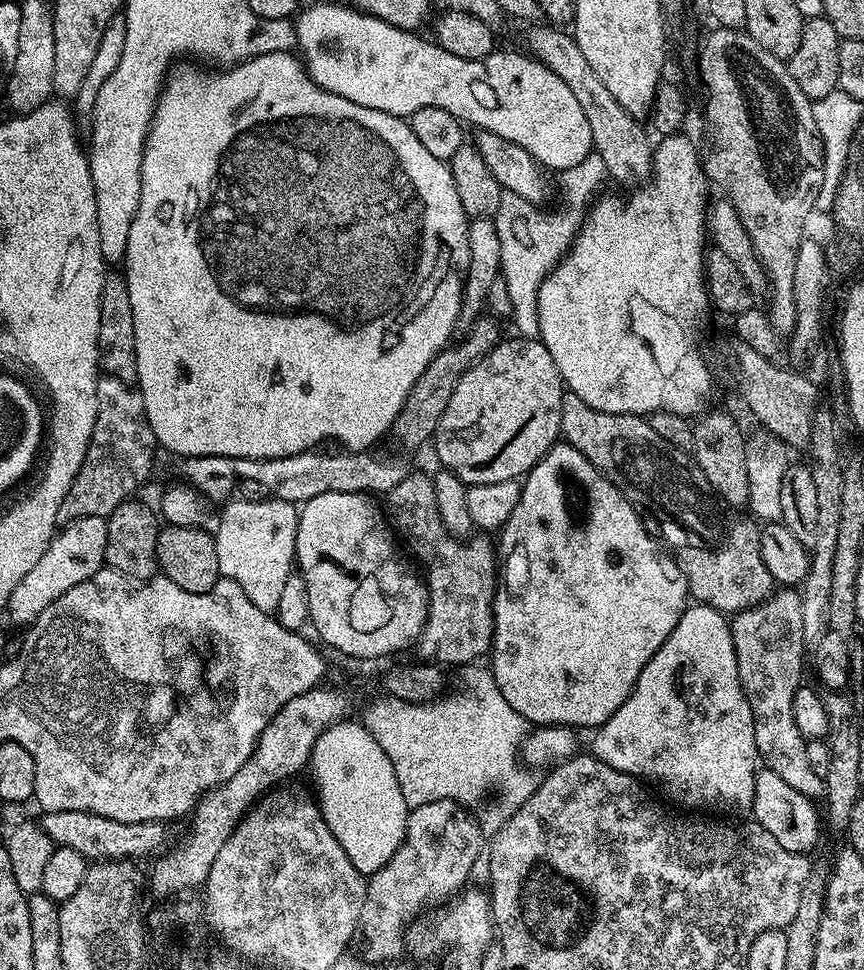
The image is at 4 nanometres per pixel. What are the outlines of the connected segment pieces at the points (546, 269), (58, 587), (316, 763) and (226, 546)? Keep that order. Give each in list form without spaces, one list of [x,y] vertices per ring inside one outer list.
[[[593,150],[589,156],[582,158],[582,162],[578,162],[578,166],[563,169],[559,176],[560,188],[564,191],[569,206],[576,212],[581,211],[579,214],[576,212],[540,212],[544,210],[531,204],[526,198],[518,198],[518,194],[504,191],[502,202],[494,217],[498,230],[498,242],[502,242],[500,275],[506,282],[506,290],[510,293],[510,306],[512,307],[510,320],[511,323],[516,323],[516,328],[520,331],[517,333],[526,340],[537,339],[540,334],[538,306],[536,305],[538,290],[549,272],[559,264],[560,259],[568,251],[576,233],[580,230],[581,213],[593,199],[592,191],[603,180],[606,180],[608,171],[606,162],[602,162],[599,154]]]
[[[91,515],[69,521],[54,535],[38,562],[27,572],[25,578],[11,592],[6,615],[16,624],[30,626],[42,610],[61,597],[62,594],[84,582],[102,568],[105,558],[108,521],[105,517]]]
[[[345,718],[314,742],[311,772],[316,779],[315,799],[326,826],[330,826],[330,834],[338,838],[338,846],[346,850],[346,858],[363,876],[373,876],[402,846],[410,811],[386,750],[378,746],[374,734],[363,723]]]
[[[232,498],[223,505],[224,513],[220,516],[220,525],[214,528],[216,545],[218,546],[218,566],[221,577],[238,582],[242,590],[246,590],[246,598],[258,606],[258,610],[272,614],[278,606],[278,597],[282,595],[282,586],[286,586],[286,578],[293,575],[296,559],[296,531],[298,530],[298,508],[284,500],[260,498],[257,504],[247,504],[244,500]]]

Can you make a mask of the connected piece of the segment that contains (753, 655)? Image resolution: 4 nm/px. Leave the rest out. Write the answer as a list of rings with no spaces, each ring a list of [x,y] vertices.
[[[784,586],[779,590],[773,591],[768,599],[763,600],[760,604],[755,604],[752,608],[747,608],[741,612],[735,613],[730,620],[732,626],[732,641],[734,642],[734,654],[738,658],[738,678],[742,690],[746,694],[746,698],[750,702],[750,710],[754,714],[754,742],[756,743],[756,751],[759,759],[762,761],[763,767],[774,770],[774,774],[778,774],[778,778],[782,778],[782,782],[787,782],[794,790],[798,790],[798,794],[809,798],[820,798],[824,795],[824,778],[818,774],[814,774],[814,770],[810,767],[810,761],[806,755],[806,746],[808,740],[798,730],[798,724],[794,722],[794,694],[800,687],[804,676],[804,645],[806,639],[803,628],[803,603],[800,601],[800,592],[795,587]]]

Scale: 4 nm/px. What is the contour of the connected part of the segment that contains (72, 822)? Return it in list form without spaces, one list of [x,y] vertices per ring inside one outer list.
[[[78,810],[44,812],[41,817],[38,820],[40,828],[46,830],[55,847],[78,850],[78,854],[85,856],[89,862],[101,860],[140,862],[143,861],[143,856],[155,857],[169,843],[168,832],[164,829],[167,827],[161,822],[118,822],[102,818],[93,812]]]

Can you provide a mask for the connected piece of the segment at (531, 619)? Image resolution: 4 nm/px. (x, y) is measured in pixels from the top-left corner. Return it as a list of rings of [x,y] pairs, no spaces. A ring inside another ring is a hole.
[[[567,442],[553,444],[523,477],[518,506],[498,532],[500,585],[492,601],[490,671],[502,698],[529,725],[595,730],[606,723],[630,698],[638,674],[689,607],[683,570],[648,537],[639,515],[633,504]]]

